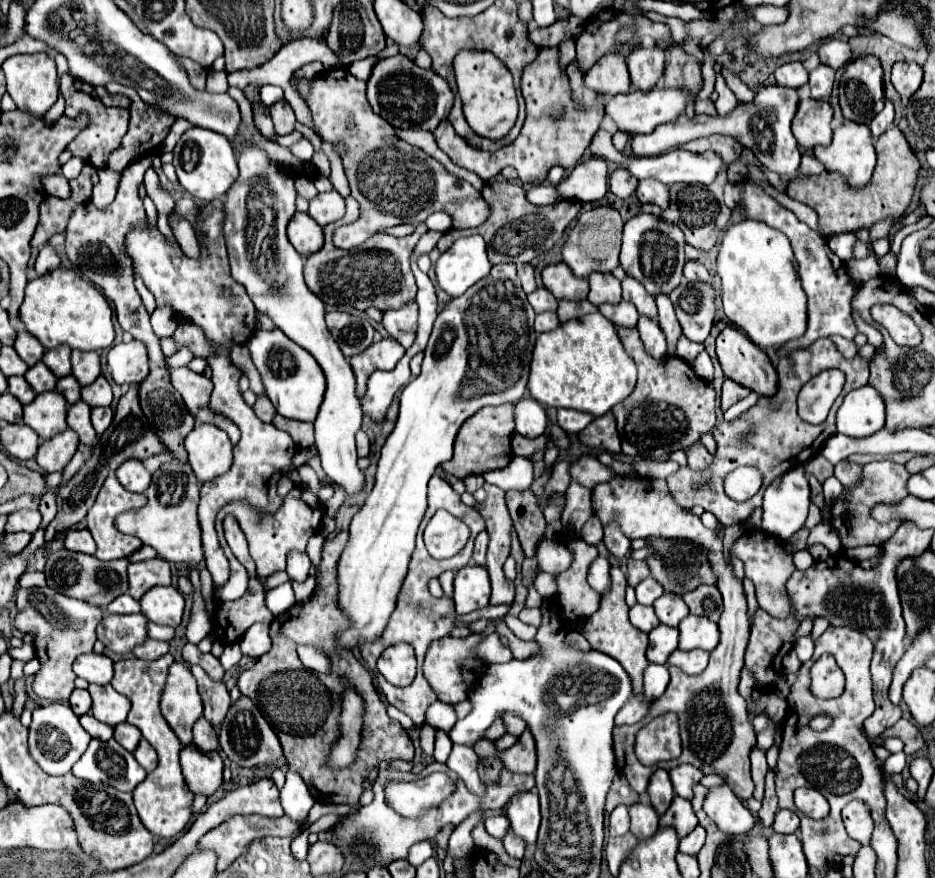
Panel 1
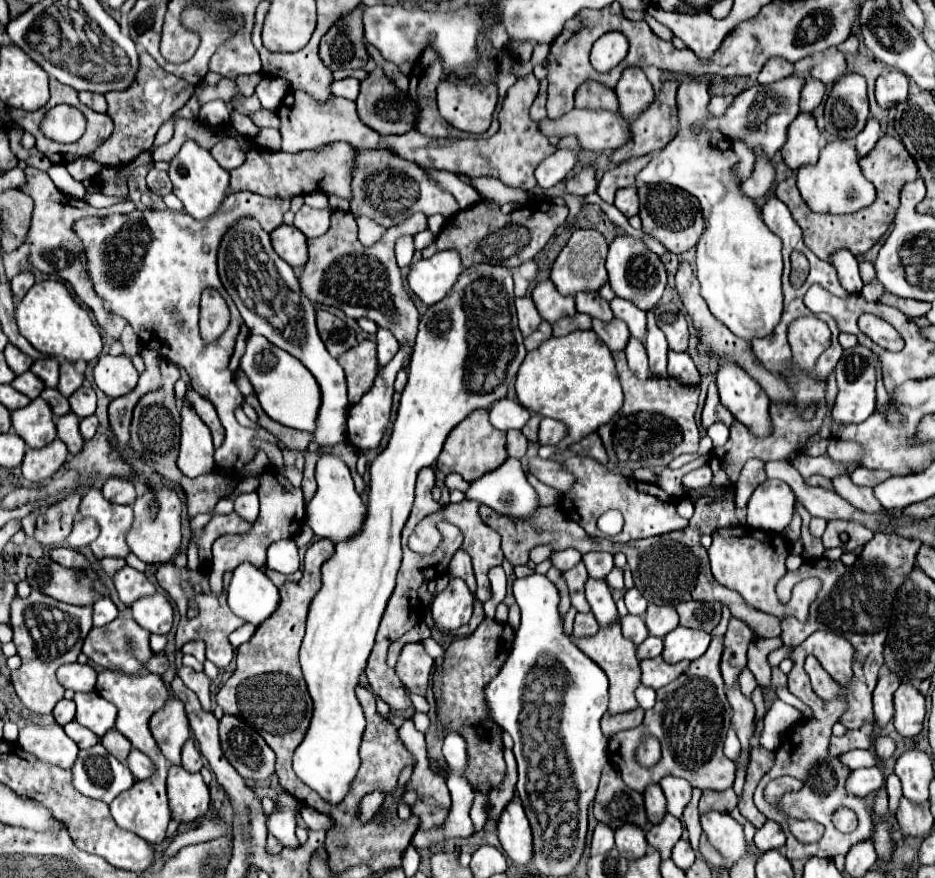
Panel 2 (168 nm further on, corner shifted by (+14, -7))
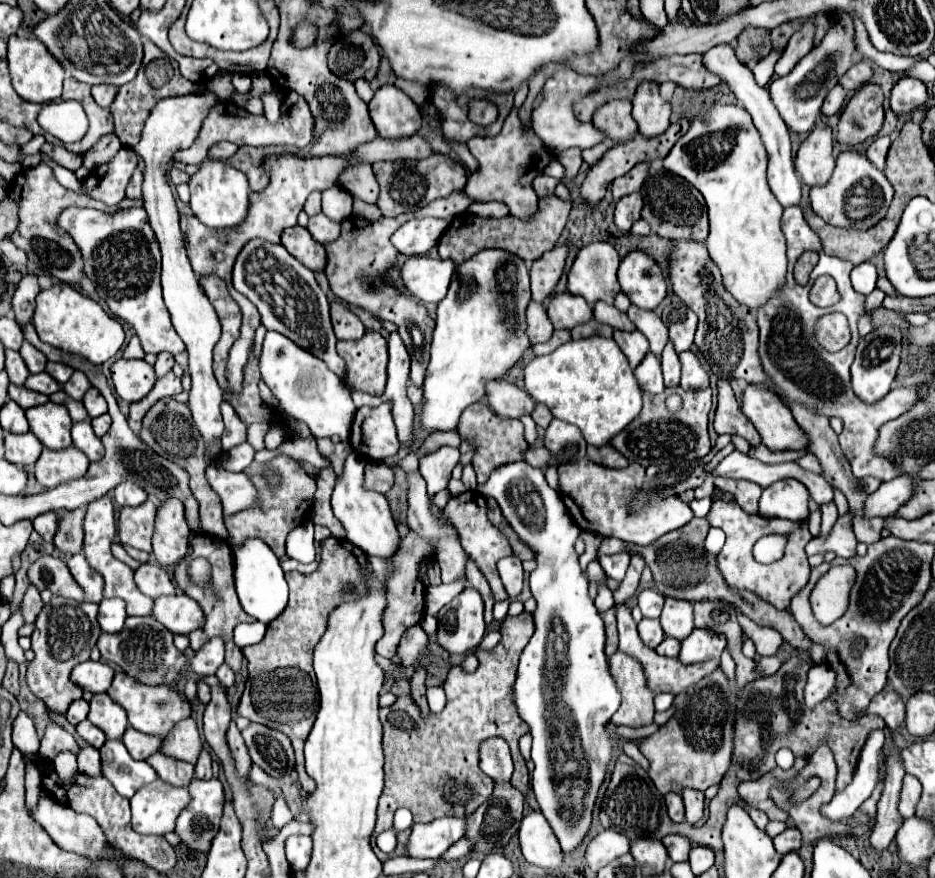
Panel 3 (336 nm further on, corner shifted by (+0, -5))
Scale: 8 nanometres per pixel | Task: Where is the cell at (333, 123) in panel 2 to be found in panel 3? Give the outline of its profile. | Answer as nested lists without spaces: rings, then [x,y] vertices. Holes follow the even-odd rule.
[[[287,92],[287,98],[283,98],[281,104],[281,120],[279,124],[269,124],[265,116],[253,116],[245,110],[239,110],[233,102],[219,102],[219,106],[211,108],[211,114],[203,120],[203,126],[199,130],[197,140],[187,150],[175,152],[173,160],[185,162],[185,164],[199,164],[203,158],[207,158],[207,152],[213,144],[229,140],[237,146],[293,146],[293,148],[305,148],[313,142],[313,130],[315,120],[313,114],[305,102],[305,98],[297,92]]]

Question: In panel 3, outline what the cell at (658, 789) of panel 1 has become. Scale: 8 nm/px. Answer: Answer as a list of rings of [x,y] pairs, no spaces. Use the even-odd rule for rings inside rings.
[[[675,792],[671,794],[665,794],[665,804],[667,804],[667,812],[669,812],[669,818],[673,822],[683,822],[685,820],[685,808],[683,808],[683,798]]]

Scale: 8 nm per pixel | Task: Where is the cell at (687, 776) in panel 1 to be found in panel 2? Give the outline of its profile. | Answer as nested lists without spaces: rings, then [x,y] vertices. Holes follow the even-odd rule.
[[[665,776],[661,780],[661,788],[667,796],[667,812],[681,818],[683,808],[689,804],[691,800],[691,786],[689,782],[675,778],[675,776]]]

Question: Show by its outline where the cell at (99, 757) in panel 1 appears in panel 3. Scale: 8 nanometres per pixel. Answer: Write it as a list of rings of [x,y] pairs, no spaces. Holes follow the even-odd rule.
[[[107,740],[99,752],[103,776],[125,798],[131,798],[141,786],[157,780],[157,772],[147,762],[133,760],[121,740]]]

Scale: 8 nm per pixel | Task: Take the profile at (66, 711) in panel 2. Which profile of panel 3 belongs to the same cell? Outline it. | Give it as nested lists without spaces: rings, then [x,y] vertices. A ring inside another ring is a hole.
[[[81,698],[81,700],[75,700],[71,706],[69,706],[69,710],[67,710],[67,720],[75,726],[75,724],[79,724],[81,720],[85,720],[87,718],[87,714],[89,714],[89,704]]]

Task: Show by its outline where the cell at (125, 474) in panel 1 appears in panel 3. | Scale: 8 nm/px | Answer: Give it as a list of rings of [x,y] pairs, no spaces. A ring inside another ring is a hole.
[[[123,482],[113,490],[113,498],[119,506],[139,506],[147,500],[147,492],[133,482]]]

